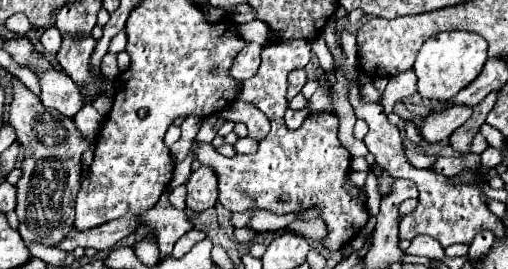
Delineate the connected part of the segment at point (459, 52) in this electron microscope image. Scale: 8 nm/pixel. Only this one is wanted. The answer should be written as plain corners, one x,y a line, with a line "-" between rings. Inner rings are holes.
440,32
424,42
420,48
414,72
418,76
418,94
430,100
452,100
462,88
476,80
484,62
488,60
486,40
474,32

